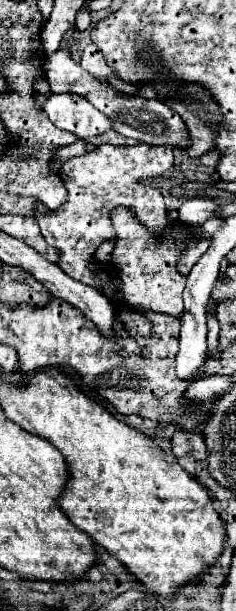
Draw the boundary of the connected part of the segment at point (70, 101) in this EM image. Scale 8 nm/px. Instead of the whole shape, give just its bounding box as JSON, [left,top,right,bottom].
[44,94,113,139]

